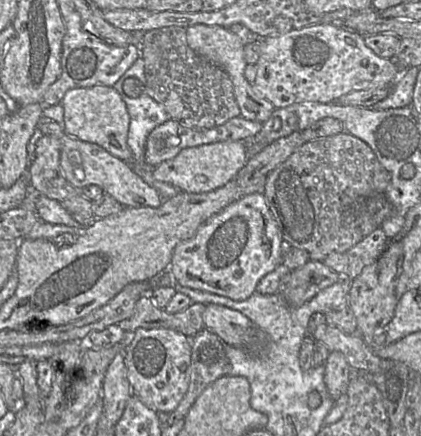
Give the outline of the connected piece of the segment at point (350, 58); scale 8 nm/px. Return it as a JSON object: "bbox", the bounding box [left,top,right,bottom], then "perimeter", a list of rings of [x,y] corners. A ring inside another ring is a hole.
{"bbox":[255,23,403,108],"perimeter":[[[320,23],[261,39],[260,56],[255,64],[255,91],[275,108],[294,103],[330,103],[353,91],[390,87],[403,71],[395,60],[377,56],[365,44],[365,36],[348,30],[340,23]]]}

